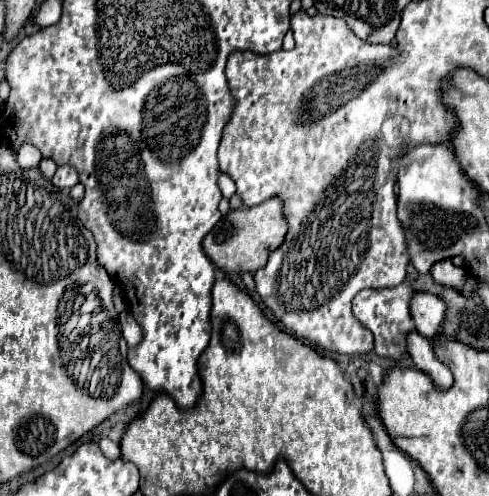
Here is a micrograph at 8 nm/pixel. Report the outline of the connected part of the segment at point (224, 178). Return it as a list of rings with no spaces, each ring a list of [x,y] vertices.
[[[227,173],[219,175],[219,187],[223,191],[223,197],[227,197],[227,199],[231,199],[231,195],[235,193],[235,183],[233,183],[233,179]]]

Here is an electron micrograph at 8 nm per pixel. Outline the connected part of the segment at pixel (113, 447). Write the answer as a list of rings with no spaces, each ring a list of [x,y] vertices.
[[[103,437],[103,439],[99,441],[99,447],[101,447],[101,451],[103,451],[105,457],[109,457],[109,459],[117,459],[117,457],[119,457],[119,445],[113,443],[111,439]]]

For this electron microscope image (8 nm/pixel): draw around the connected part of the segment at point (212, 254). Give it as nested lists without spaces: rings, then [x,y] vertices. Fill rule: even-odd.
[[[273,197],[255,207],[241,207],[237,211],[229,211],[203,239],[203,251],[211,259],[211,263],[227,273],[241,271],[257,271],[267,263],[267,257],[273,249],[277,249],[287,233],[287,221],[283,215],[281,199]]]

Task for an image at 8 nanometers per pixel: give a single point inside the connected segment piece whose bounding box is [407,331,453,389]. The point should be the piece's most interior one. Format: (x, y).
(420, 349)

